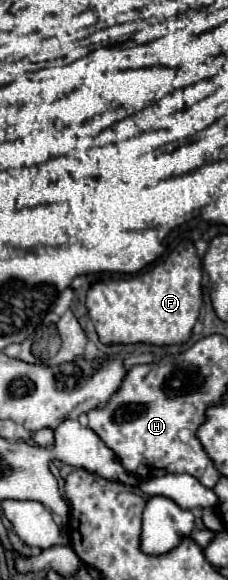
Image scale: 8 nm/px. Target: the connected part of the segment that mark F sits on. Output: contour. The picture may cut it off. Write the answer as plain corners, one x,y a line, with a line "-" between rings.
183,239
167,259
129,279
97,281
87,291
89,317
101,343
185,343
201,309
201,259
195,245

